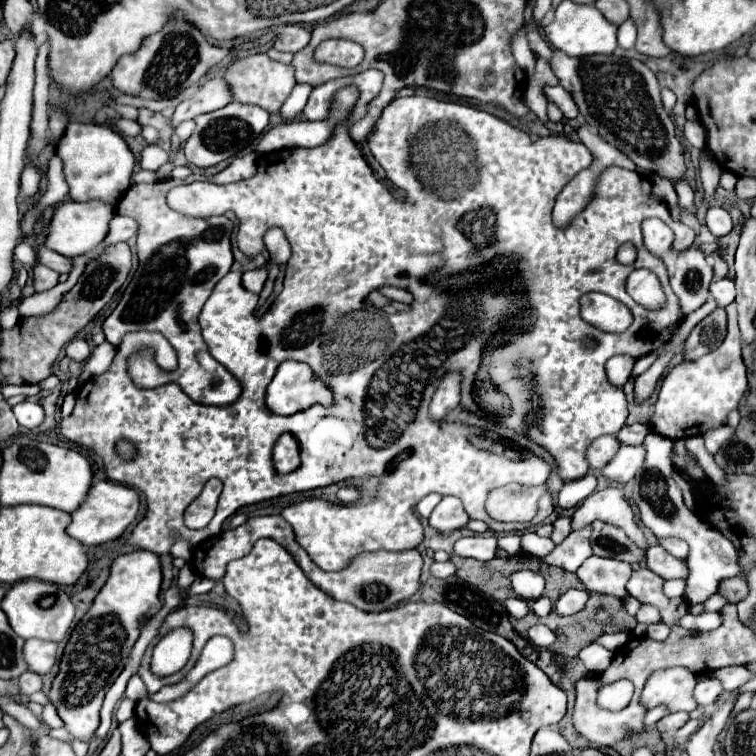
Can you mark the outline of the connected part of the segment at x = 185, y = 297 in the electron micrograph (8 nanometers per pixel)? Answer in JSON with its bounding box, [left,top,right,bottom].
[102,179,242,405]

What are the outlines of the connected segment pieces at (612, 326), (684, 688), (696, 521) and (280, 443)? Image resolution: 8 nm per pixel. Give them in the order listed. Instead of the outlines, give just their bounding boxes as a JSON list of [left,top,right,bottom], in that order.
[[580,293,632,333],[642,667,696,713],[630,433,744,603],[274,433,300,473]]

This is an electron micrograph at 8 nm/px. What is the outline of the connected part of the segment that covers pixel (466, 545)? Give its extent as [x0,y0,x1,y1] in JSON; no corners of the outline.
[454,535,498,561]

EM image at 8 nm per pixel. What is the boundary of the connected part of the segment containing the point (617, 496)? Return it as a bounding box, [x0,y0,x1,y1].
[572,485,648,550]

